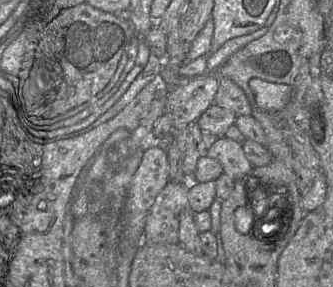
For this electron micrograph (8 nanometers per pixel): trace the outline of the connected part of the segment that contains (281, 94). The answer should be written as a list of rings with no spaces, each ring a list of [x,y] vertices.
[[[258,78],[249,81],[256,103],[269,113],[279,114],[292,97],[293,88],[287,84],[274,83]]]

